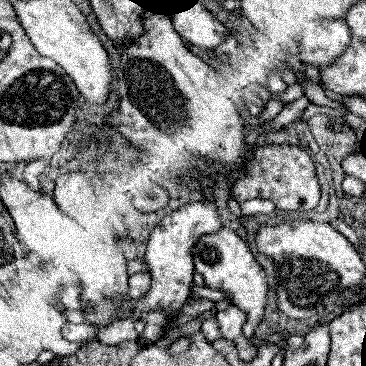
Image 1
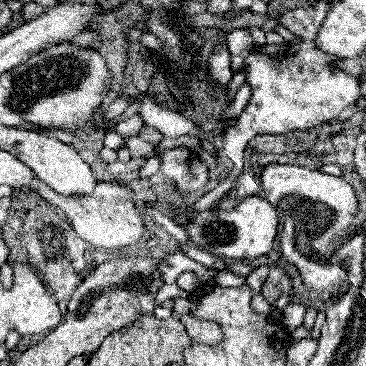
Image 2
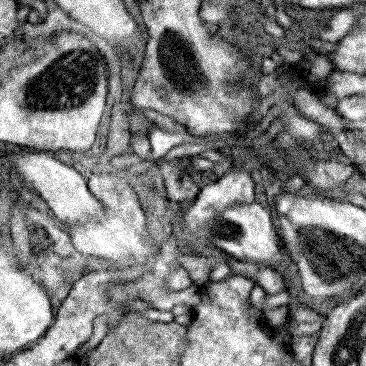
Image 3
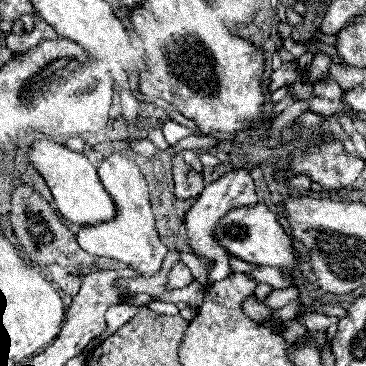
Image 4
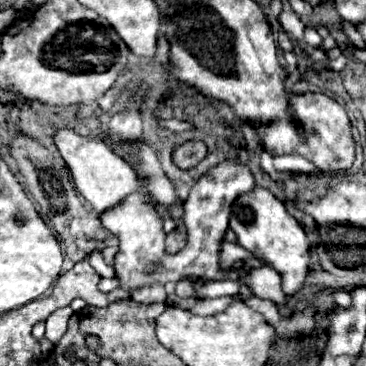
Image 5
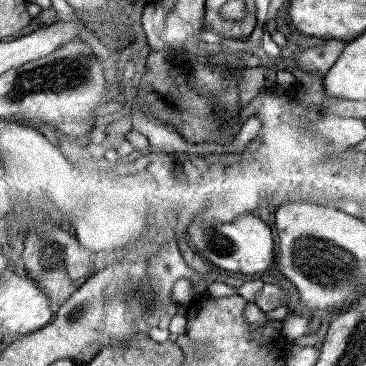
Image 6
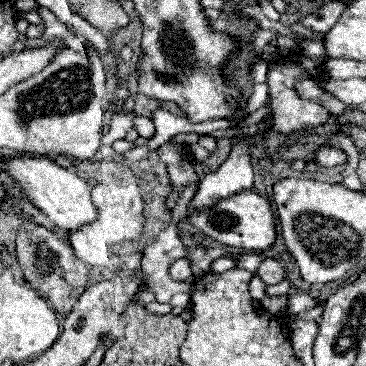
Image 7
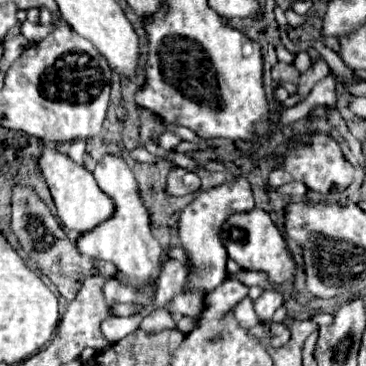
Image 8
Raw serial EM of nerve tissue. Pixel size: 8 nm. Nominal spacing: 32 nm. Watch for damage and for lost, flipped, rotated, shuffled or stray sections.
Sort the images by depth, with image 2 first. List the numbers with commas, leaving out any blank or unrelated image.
2, 6, 7, 3, 4, 8, 1, 5

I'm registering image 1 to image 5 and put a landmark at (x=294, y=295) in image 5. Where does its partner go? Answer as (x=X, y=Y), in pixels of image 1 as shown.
(x=254, y=339)

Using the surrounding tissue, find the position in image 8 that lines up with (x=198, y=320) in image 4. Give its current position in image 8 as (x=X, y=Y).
(x=195, y=330)

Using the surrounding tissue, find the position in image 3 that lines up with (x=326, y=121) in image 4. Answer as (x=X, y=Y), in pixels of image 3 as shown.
(x=319, y=129)

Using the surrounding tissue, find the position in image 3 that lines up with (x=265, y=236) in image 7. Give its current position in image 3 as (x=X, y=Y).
(x=265, y=245)

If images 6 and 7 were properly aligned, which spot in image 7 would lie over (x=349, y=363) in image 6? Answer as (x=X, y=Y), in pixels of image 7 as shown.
(x=350, y=335)

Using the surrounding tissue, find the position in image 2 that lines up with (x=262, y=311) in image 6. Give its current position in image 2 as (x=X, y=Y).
(x=265, y=301)

